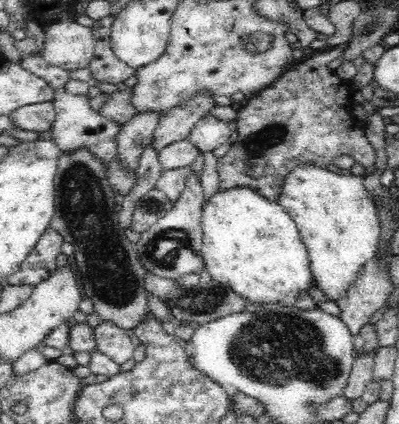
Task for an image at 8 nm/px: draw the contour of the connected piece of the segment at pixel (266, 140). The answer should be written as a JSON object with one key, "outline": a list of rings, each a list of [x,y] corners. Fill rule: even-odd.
{"outline":[[[340,46],[306,55],[239,110],[236,118],[238,138],[229,151],[217,159],[220,190],[246,187],[267,200],[277,201],[281,180],[297,162],[331,165],[336,156],[343,154],[349,154],[357,164],[367,168],[367,174],[377,170],[375,148],[351,114],[353,101],[347,100],[347,86],[327,67],[343,54],[344,49]],[[341,84],[343,94],[339,94]]]}

